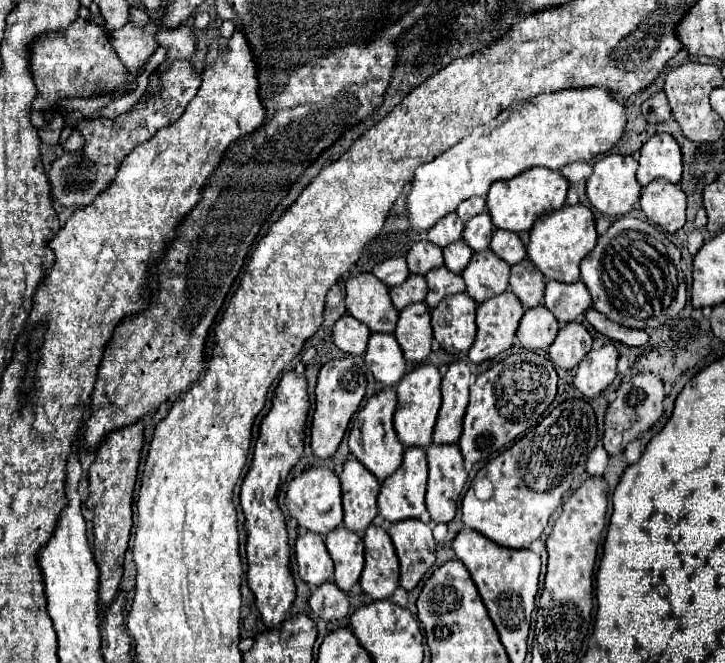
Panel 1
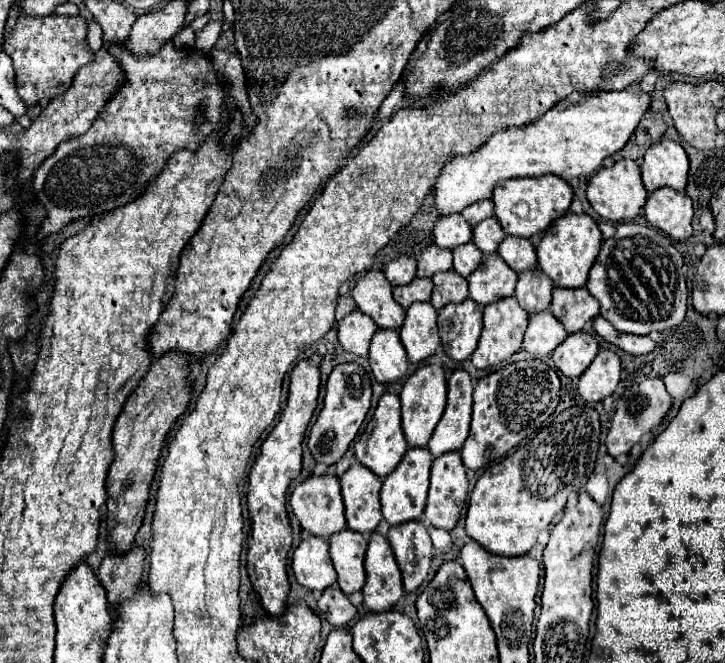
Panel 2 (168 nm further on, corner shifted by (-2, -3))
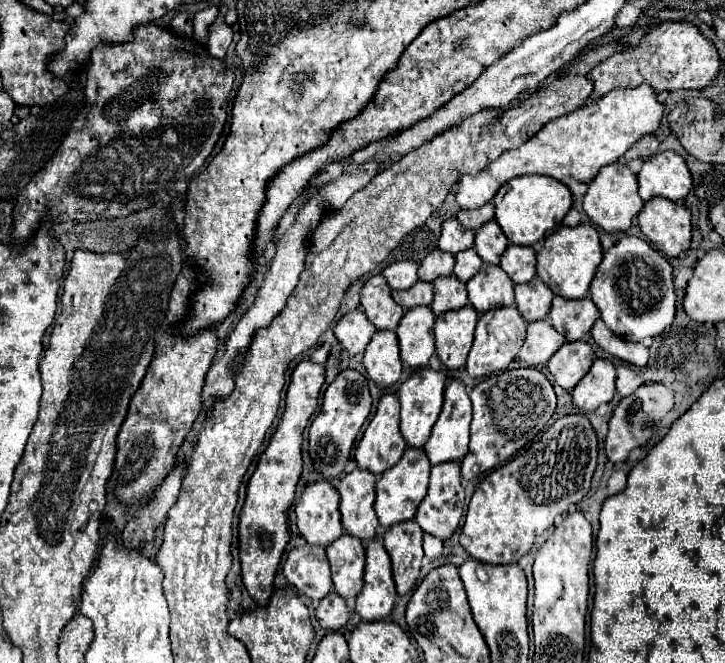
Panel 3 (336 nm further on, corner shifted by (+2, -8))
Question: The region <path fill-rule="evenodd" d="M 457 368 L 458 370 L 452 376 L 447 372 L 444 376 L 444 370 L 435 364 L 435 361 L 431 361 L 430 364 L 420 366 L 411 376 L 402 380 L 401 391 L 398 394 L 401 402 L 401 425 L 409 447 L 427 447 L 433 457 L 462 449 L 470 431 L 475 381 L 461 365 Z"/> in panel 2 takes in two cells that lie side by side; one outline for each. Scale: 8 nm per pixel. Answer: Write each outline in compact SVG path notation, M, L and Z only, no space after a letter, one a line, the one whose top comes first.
M431 361L402 380L401 391L398 394L401 402L401 425L409 447L427 447L446 406L447 379L447 372L444 376L444 370L435 364L435 361Z
M462 366L457 367L458 370L448 374L447 379L447 401L442 418L436 425L434 429L433 436L428 441L427 448L432 453L433 457L440 456L446 452L459 451L466 439L468 438L468 433L470 431L470 419L473 410L473 391L474 382L471 379L471 375L462 368Z

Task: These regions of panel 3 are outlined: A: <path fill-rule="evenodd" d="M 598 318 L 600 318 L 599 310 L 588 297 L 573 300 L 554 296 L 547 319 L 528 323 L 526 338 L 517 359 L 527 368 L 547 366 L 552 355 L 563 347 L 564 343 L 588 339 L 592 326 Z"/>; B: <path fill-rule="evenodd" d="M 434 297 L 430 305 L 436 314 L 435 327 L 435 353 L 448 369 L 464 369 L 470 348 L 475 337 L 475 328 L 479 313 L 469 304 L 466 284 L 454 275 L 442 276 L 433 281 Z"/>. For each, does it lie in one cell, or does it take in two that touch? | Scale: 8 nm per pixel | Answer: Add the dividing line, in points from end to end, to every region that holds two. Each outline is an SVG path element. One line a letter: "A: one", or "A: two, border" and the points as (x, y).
A: two, border (546, 319), (557, 330), (566, 341)
B: two, border (468, 304), (442, 312), (436, 316)

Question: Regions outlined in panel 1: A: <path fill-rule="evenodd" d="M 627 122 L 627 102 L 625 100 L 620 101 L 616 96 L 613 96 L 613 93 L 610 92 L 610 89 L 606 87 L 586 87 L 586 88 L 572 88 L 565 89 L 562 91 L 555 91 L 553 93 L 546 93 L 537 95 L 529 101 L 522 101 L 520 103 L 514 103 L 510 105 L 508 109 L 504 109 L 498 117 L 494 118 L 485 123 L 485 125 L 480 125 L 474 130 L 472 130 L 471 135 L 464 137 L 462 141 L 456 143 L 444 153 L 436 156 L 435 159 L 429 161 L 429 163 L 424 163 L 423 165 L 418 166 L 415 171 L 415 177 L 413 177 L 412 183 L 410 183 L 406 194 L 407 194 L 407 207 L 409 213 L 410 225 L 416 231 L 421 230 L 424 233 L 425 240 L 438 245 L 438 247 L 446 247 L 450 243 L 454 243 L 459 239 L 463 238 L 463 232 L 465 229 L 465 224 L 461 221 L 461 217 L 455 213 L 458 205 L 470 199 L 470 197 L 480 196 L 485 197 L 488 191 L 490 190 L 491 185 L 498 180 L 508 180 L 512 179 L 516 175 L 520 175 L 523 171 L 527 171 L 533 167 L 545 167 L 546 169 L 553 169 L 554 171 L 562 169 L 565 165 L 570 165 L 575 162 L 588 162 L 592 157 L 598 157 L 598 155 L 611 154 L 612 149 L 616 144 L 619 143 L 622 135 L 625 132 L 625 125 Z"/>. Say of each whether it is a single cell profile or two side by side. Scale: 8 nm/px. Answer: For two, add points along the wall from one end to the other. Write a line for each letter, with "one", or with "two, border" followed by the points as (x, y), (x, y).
A: two, border (455, 211), (452, 210), (442, 216), (424, 233)

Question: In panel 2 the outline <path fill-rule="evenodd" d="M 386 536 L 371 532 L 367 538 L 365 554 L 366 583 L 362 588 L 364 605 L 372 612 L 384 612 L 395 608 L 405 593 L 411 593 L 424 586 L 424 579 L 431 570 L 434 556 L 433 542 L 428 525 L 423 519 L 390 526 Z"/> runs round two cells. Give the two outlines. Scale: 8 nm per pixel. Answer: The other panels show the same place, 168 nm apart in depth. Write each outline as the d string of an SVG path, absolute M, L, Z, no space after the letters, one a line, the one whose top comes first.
M421 518L389 529L386 538L402 573L405 593L414 592L424 586L434 556L428 525Z
M374 531L367 538L363 602L369 611L384 612L404 599L402 573L386 536Z

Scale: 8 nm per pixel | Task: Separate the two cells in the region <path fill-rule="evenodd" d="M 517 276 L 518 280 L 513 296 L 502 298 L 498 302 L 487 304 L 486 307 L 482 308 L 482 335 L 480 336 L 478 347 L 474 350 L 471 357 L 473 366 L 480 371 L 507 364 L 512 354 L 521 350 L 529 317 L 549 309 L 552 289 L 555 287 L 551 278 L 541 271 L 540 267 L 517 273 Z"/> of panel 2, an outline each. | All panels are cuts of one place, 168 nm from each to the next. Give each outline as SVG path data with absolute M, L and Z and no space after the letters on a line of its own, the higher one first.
M540 267L517 273L517 276L514 296L521 308L530 315L547 311L551 303L552 289L555 287L551 278L541 271Z
M515 296L502 298L498 302L487 304L483 307L483 330L478 342L478 347L474 350L471 362L475 368L485 371L491 367L503 366L509 362L510 357L515 352L521 350L524 333L526 333L530 313L521 308Z

